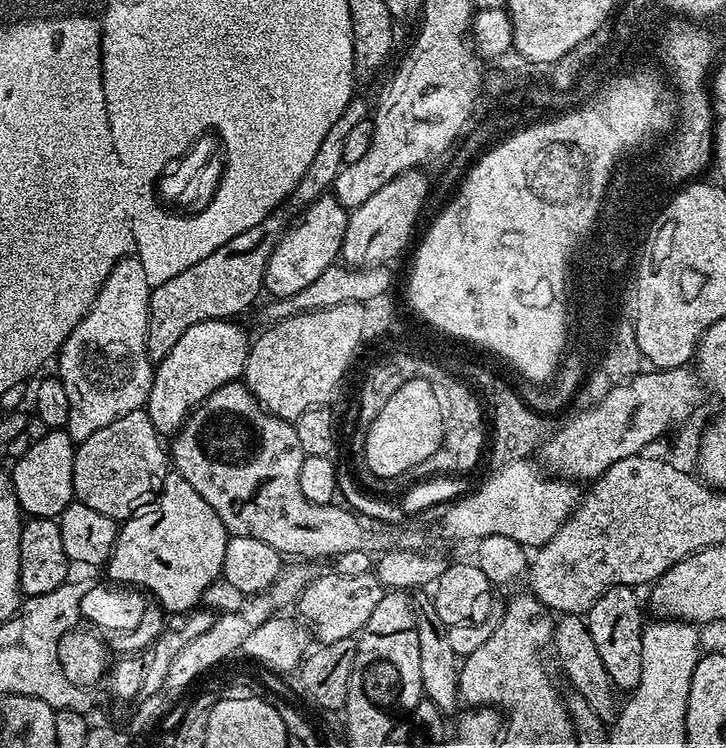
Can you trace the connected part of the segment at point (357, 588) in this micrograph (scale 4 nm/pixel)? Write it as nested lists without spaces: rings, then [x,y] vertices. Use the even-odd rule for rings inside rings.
[[[371,571],[357,576],[344,576],[329,572],[311,579],[300,593],[296,603],[297,610],[312,624],[323,644],[340,641],[342,638],[355,637],[374,614],[375,607],[384,597],[385,588]]]

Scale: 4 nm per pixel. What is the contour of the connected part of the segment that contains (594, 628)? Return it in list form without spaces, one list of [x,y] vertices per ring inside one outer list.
[[[627,584],[614,586],[603,592],[586,613],[590,638],[594,638],[602,666],[606,666],[606,674],[617,689],[635,690],[642,678],[642,634],[646,617],[640,609],[640,596],[636,592],[639,591]]]

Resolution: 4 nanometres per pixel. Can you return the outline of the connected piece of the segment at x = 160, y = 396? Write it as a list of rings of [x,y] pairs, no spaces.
[[[230,319],[207,320],[198,322],[198,326],[190,326],[190,330],[186,330],[186,334],[182,334],[182,338],[178,338],[178,342],[174,342],[174,346],[168,352],[165,360],[161,360],[155,365],[146,411],[150,422],[154,422],[156,431],[160,433],[161,437],[171,437],[182,427],[189,412],[210,394],[214,394],[214,390],[218,390],[223,384],[239,381],[243,377],[250,347],[250,336],[247,336],[236,324],[239,323],[235,319]]]

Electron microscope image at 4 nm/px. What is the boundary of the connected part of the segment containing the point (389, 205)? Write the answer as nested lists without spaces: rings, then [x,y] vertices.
[[[420,170],[402,173],[367,198],[366,202],[349,211],[346,234],[340,247],[343,263],[354,268],[384,266],[392,262],[388,260],[394,259],[408,243],[413,243],[412,231],[428,196],[428,180],[422,173]]]

